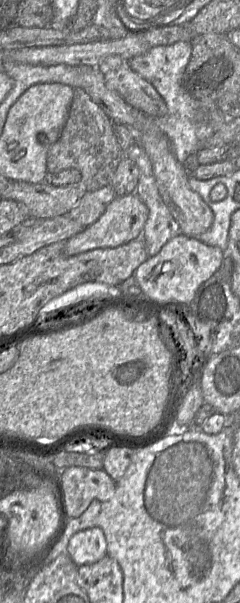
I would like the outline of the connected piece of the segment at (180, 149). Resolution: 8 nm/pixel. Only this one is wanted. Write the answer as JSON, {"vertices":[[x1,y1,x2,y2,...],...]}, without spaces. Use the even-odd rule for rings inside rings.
{"vertices":[[178,41,170,45,152,47,146,53,129,60,131,69,148,81,163,98,168,112,163,117,154,118,155,123,167,137,172,152,182,164,190,155,204,148,206,139,214,133,207,117,199,110,198,102,182,86,182,78,190,57,191,43]]}

